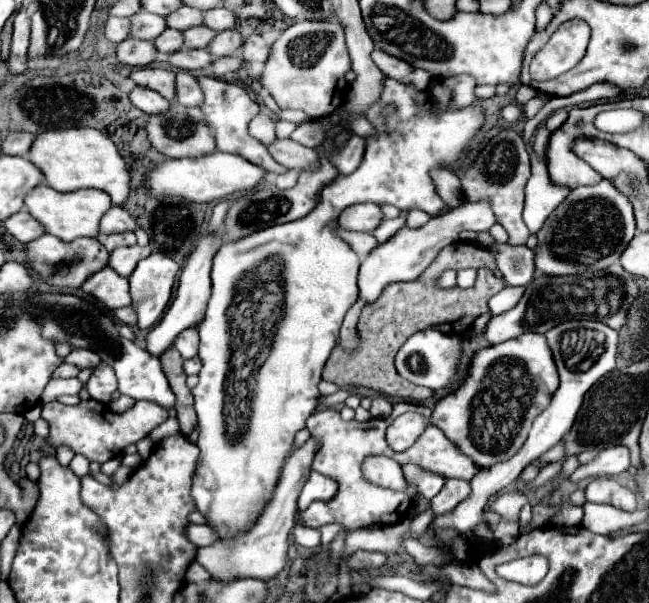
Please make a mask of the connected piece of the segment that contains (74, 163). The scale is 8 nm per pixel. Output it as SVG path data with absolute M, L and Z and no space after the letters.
M72 127L72 129L52 129L46 133L40 133L28 153L28 159L44 173L48 185L56 191L76 191L84 187L94 187L94 189L106 191L112 197L114 205L122 205L130 195L130 171L124 163L124 157L118 153L114 141L96 129Z

